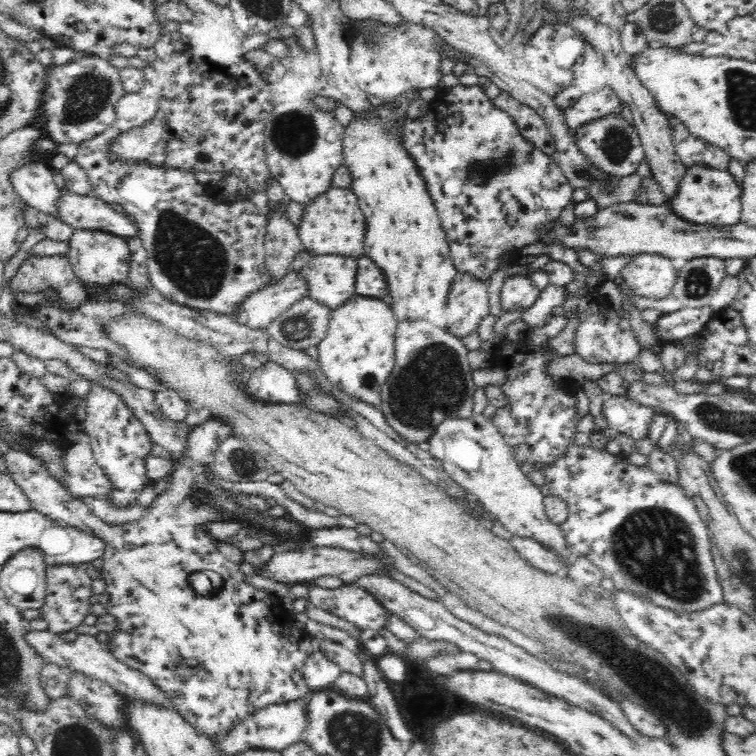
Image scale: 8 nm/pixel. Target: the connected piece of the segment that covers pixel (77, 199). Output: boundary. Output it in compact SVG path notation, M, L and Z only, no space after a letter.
M64 188L58 201L57 217L75 229L100 230L125 239L137 236L137 226L118 214L95 195L70 192Z

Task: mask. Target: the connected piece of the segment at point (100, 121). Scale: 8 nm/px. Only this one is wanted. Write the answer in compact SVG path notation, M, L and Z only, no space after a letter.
M86 55L64 65L54 65L47 74L42 110L48 136L58 147L72 149L104 132L107 129L106 116L115 122L114 104L118 104L127 92L122 86L119 69L111 66L108 59Z

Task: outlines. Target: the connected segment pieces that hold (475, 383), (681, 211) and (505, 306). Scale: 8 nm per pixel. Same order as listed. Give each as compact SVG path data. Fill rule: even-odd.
M400 319L395 335L395 365L381 388L379 410L404 441L424 447L440 423L449 419L468 419L474 415L474 392L480 387L480 380L472 376L473 368L467 359L469 351L461 338L450 334L443 325L424 319Z
M704 165L687 167L671 199L669 208L692 224L716 226L741 222L741 181L730 175L728 170Z
M528 274L513 275L503 282L500 292L502 312L512 317L519 310L530 307L540 296L540 290Z

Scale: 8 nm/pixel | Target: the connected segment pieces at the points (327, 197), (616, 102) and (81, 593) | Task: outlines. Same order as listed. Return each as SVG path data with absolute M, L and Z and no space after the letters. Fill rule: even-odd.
M332 187L328 192L316 196L312 202L300 208L295 222L299 239L305 250L312 255L336 254L360 258L364 256L366 234L364 218L358 200L356 200L356 193L350 187Z
M605 86L596 93L583 94L578 100L565 103L562 108L567 125L572 129L604 118L608 114L621 114L620 97L610 86Z
M92 563L81 565L48 565L45 568L46 596L44 604L39 608L42 617L48 623L47 630L54 634L74 630L76 626L86 623L91 617L92 582L98 571Z

